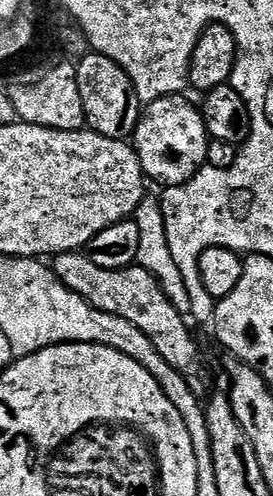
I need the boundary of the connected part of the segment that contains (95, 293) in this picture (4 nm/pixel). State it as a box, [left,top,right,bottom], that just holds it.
[53,252,207,395]

